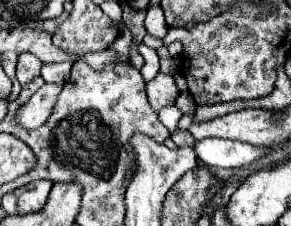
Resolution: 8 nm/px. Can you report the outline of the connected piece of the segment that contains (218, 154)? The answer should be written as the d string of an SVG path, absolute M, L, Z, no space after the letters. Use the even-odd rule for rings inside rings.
M200 139L196 145L198 159L214 167L244 167L264 155L262 147L254 147L232 139Z

